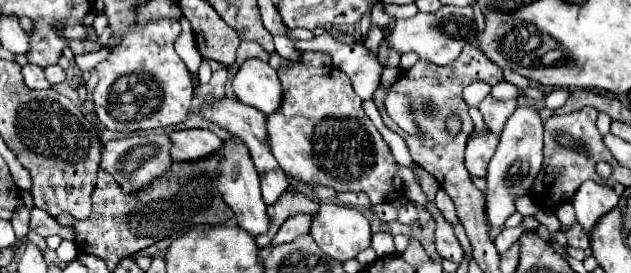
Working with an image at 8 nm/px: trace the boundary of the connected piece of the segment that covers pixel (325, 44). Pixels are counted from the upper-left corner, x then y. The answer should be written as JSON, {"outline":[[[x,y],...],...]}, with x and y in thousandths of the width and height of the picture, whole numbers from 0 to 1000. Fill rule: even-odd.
{"outline":[[[513,121],[498,150],[466,150],[466,165],[479,187],[520,187],[529,238],[555,282],[561,333],[574,363],[590,363],[590,341],[602,311],[605,238],[599,231],[599,209],[577,165],[542,165],[529,150],[523,121]]]}

